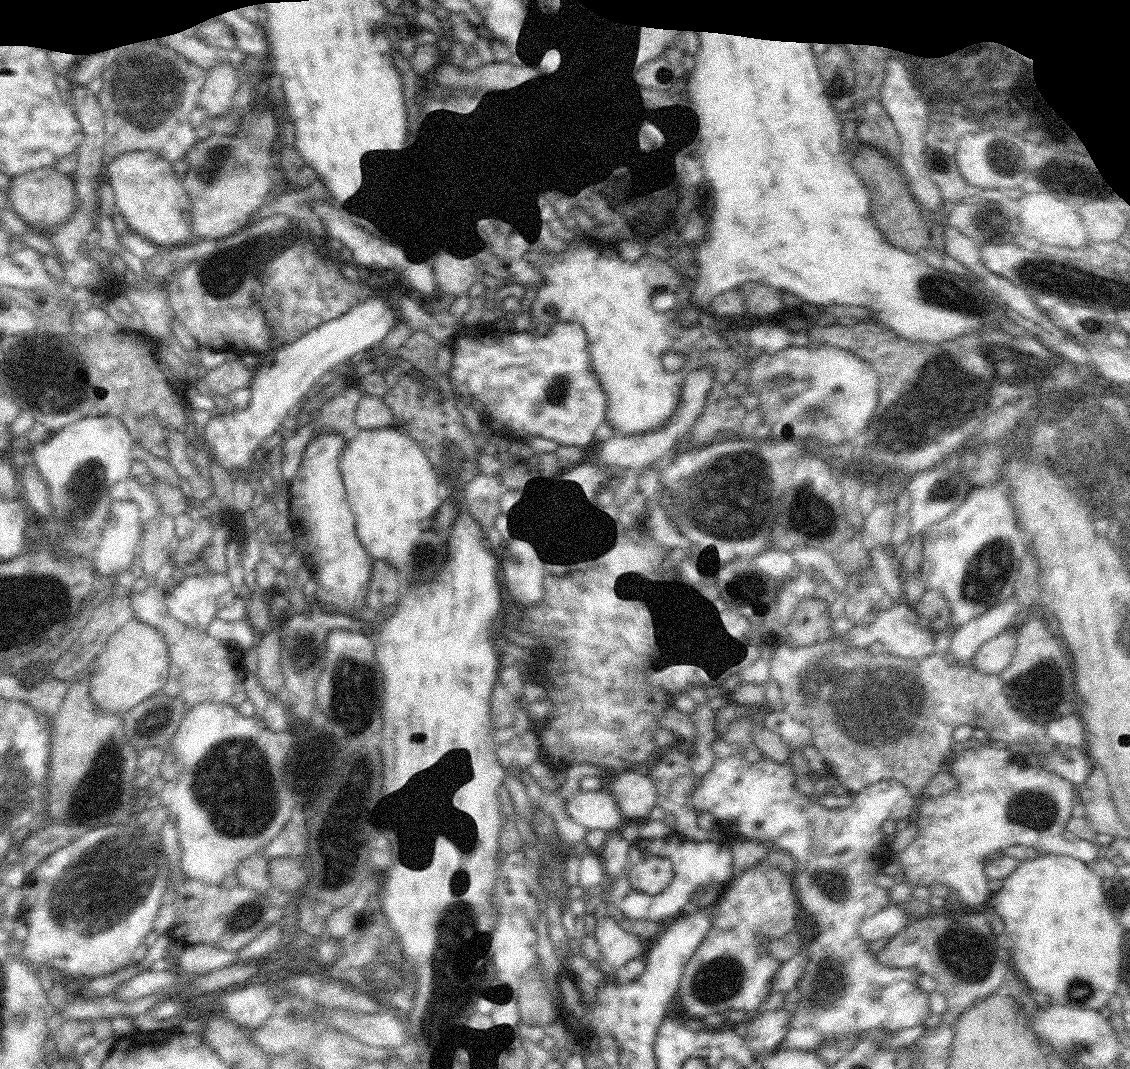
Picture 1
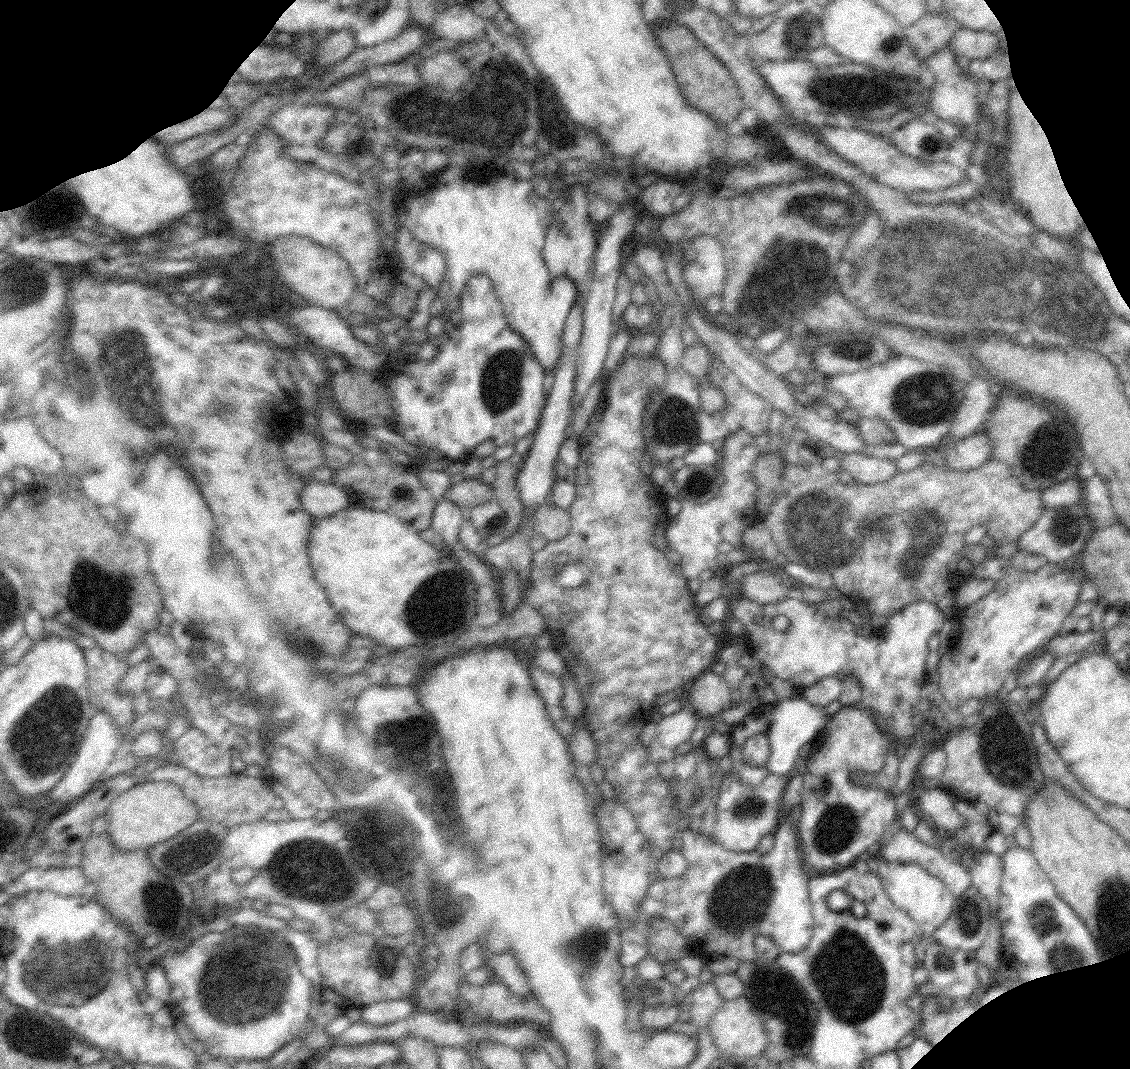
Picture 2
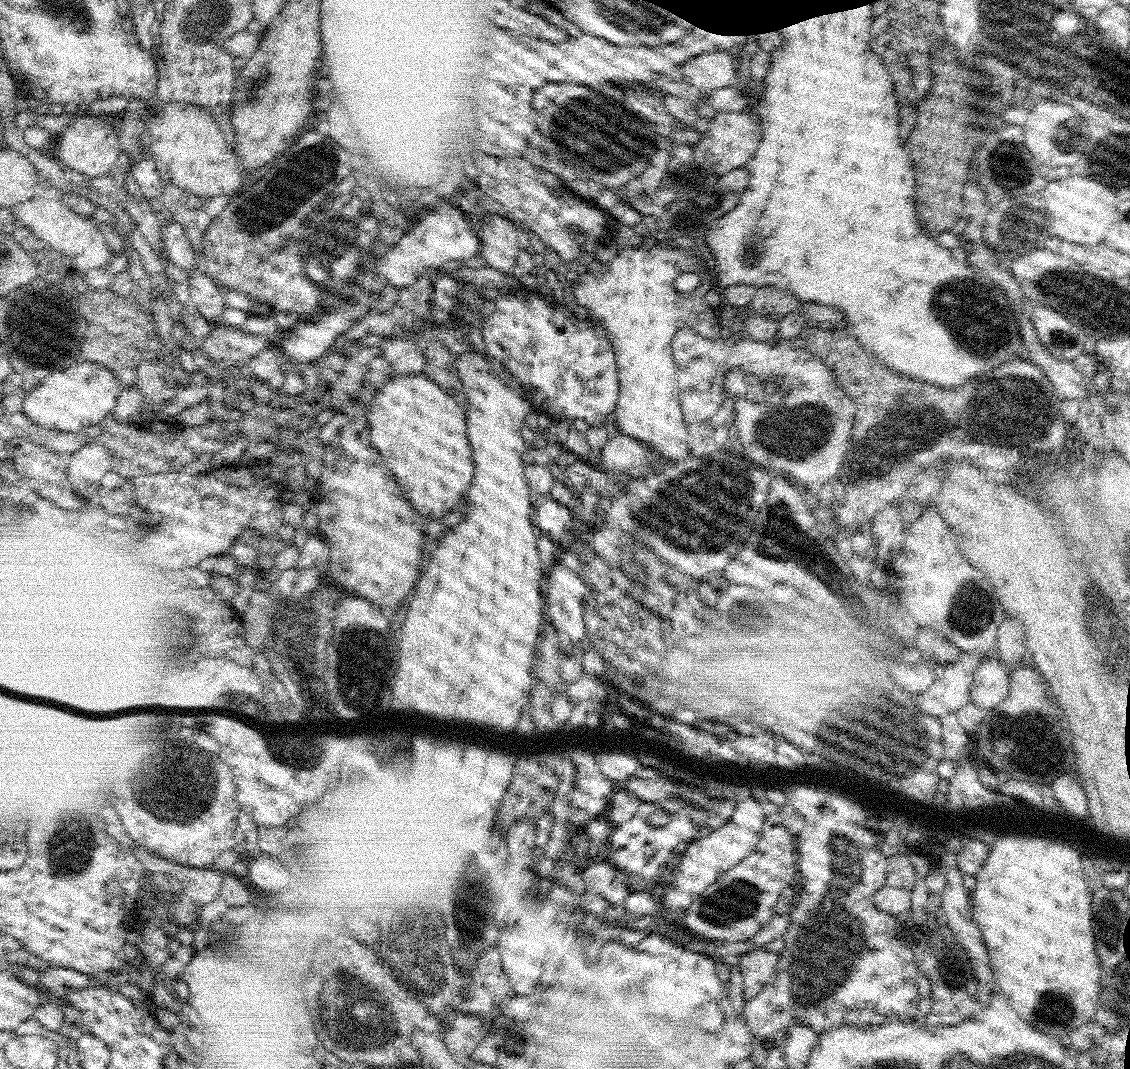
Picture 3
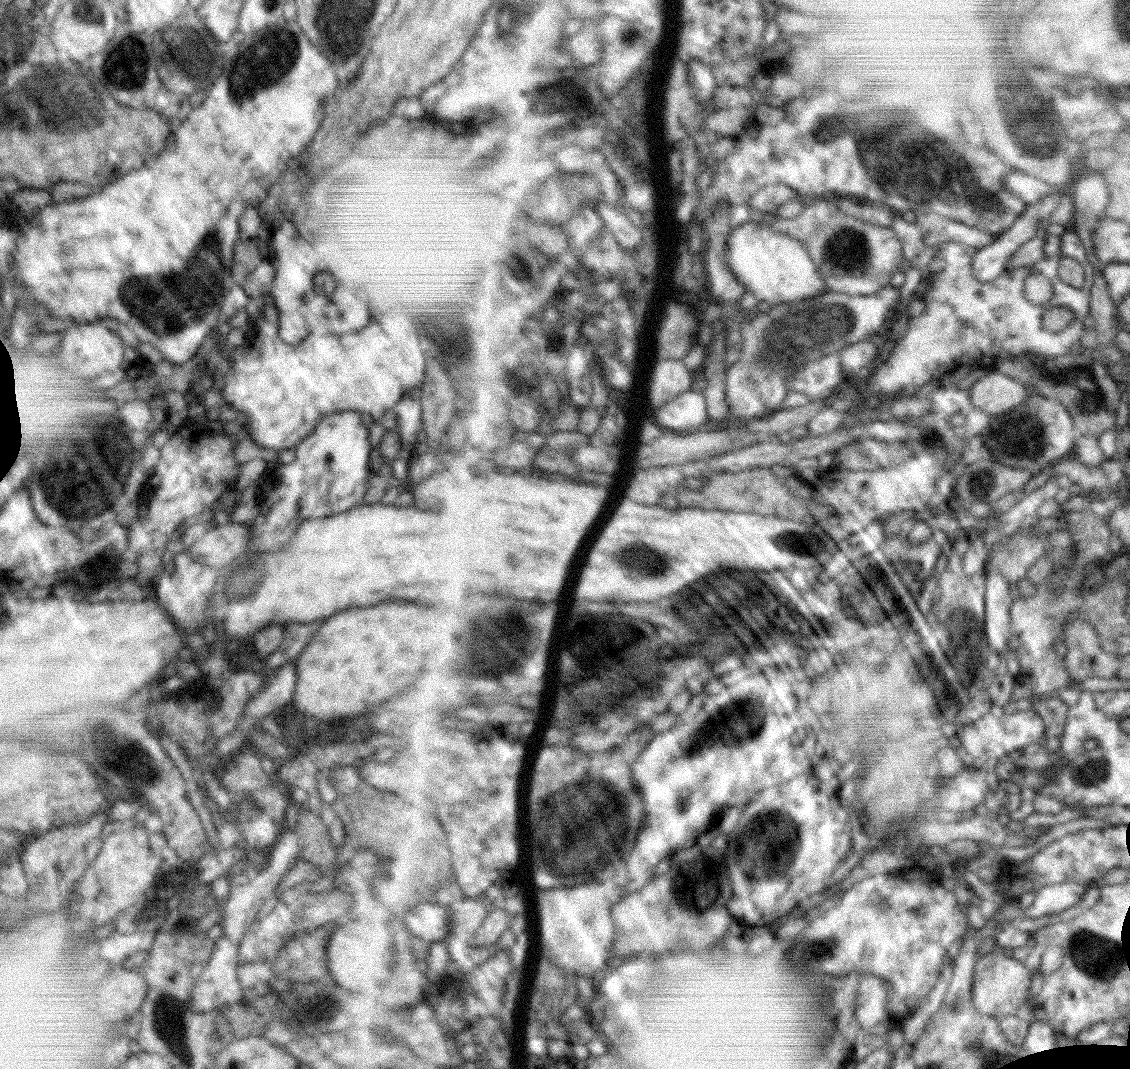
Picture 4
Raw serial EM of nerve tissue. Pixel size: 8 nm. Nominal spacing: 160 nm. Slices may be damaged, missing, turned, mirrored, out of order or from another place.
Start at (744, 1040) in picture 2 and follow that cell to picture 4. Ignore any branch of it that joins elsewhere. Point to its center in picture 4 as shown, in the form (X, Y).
(995, 392)

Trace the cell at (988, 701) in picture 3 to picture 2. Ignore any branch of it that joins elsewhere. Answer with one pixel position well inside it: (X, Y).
(973, 453)

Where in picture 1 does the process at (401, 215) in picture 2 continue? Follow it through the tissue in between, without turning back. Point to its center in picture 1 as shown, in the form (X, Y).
(612, 298)

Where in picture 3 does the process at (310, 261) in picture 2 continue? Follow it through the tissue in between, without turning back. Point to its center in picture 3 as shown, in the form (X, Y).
(502, 242)

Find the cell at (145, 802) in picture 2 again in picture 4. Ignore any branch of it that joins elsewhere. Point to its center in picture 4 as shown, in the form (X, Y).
(572, 926)

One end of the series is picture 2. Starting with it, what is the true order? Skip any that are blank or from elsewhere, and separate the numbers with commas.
2, 1, 3, 4

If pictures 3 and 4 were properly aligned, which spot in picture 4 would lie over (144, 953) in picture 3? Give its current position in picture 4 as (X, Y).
(948, 860)

